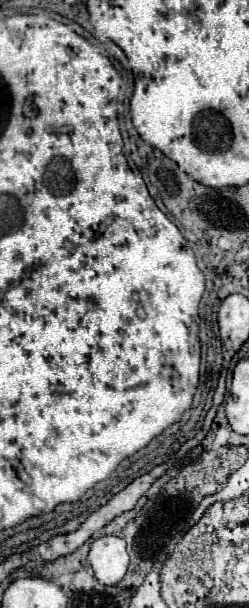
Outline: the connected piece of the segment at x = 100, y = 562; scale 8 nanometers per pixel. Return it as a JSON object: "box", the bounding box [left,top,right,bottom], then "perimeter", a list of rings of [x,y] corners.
{"box":[89,534,129,584],"perimeter":[[[115,534],[101,536],[93,540],[89,550],[89,564],[93,566],[95,578],[101,584],[117,584],[129,566],[129,554],[125,550],[125,540]]]}

